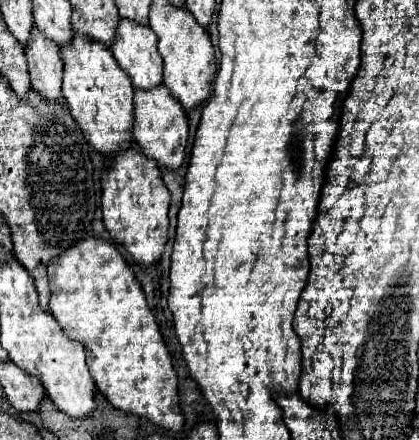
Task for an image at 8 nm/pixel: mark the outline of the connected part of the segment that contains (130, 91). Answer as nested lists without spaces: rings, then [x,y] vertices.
[[[75,36],[69,46],[61,48],[61,60],[65,64],[63,96],[89,144],[105,156],[129,148],[133,140],[135,88],[131,78],[119,68],[111,50],[93,40],[85,40],[85,36]]]

